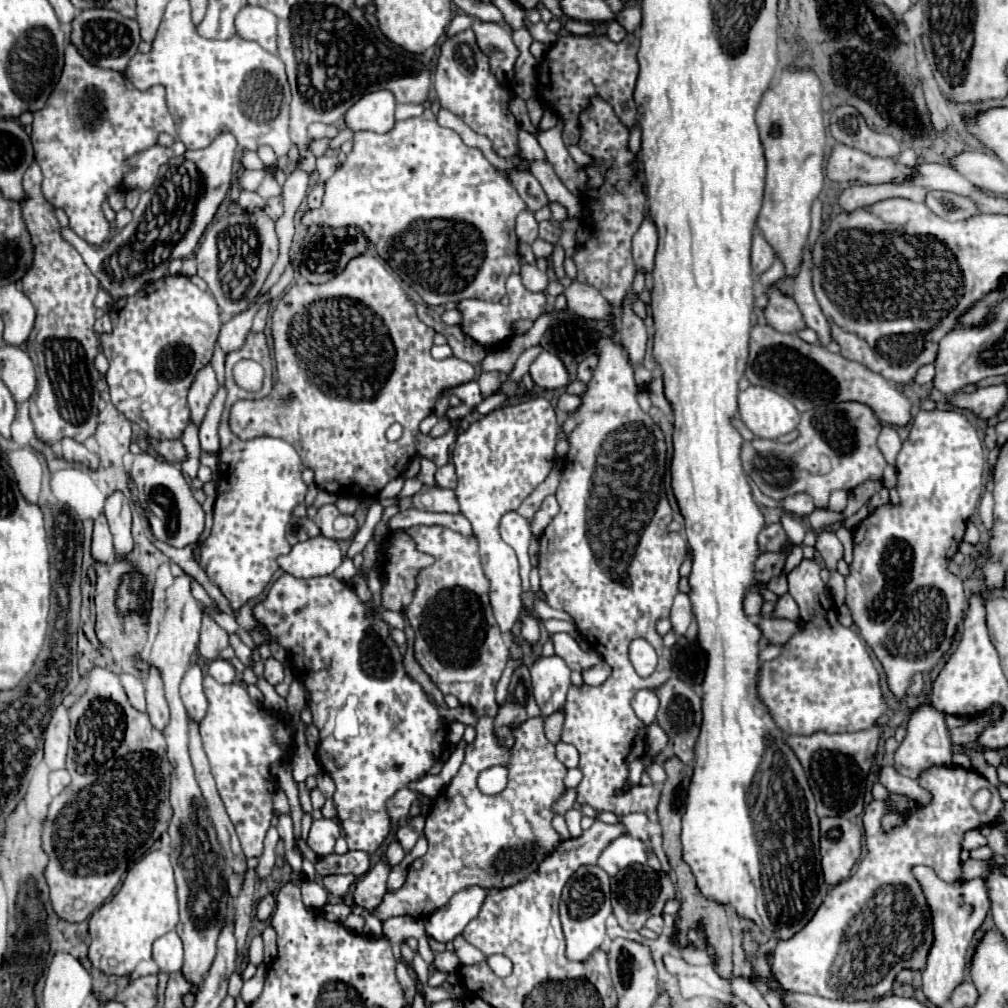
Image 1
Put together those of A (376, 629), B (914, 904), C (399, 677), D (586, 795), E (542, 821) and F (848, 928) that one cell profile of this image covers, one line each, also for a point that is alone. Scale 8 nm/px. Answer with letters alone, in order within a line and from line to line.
A C
B F
D
E

